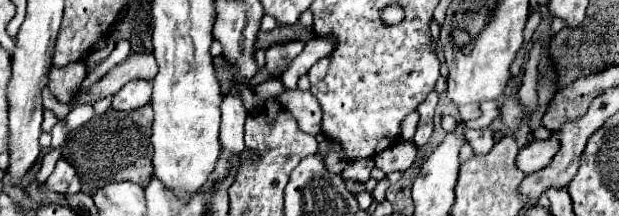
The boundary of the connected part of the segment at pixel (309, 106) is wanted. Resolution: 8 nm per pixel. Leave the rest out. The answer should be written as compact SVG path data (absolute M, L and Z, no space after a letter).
M284 90L280 96L280 106L286 108L298 122L298 128L302 128L304 132L316 136L320 134L320 104L318 100L306 90Z

